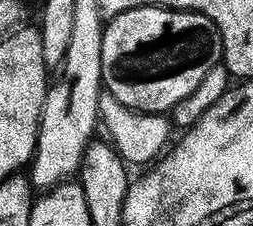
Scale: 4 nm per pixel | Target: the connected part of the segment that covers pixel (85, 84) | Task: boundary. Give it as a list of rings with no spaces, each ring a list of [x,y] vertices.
[[[73,44],[69,47],[58,71],[59,79],[52,81],[47,87],[45,104],[39,121],[39,139],[35,145],[35,156],[29,163],[29,177],[32,187],[40,191],[50,190],[59,182],[74,179],[79,172],[79,165],[83,162],[85,148],[96,137],[96,128],[100,125],[98,112],[98,96],[105,90],[103,84],[103,69],[101,68],[101,48],[98,44],[79,46]]]

